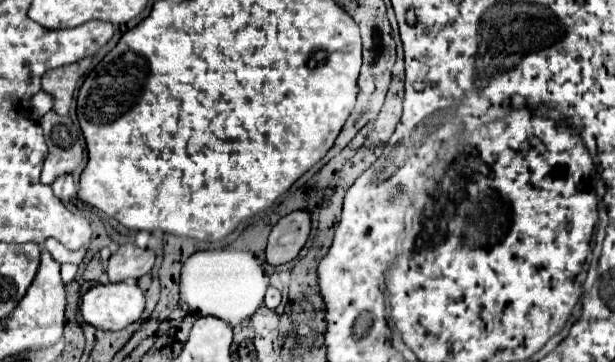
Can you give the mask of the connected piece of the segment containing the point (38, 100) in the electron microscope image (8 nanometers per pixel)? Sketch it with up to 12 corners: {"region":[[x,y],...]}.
{"region":[[45,92],[31,98],[29,118],[39,122],[53,106],[53,98]]}

